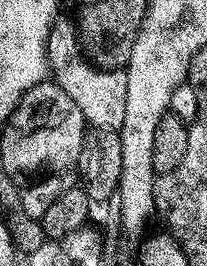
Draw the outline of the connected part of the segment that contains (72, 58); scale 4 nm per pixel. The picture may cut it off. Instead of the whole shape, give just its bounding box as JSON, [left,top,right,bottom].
[47,17,126,130]

